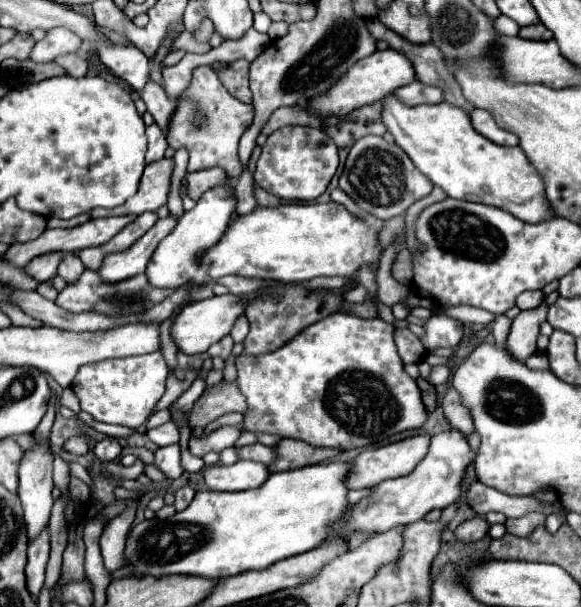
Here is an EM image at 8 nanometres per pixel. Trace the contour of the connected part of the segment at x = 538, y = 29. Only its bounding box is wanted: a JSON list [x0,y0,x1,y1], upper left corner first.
[519,22,553,40]

